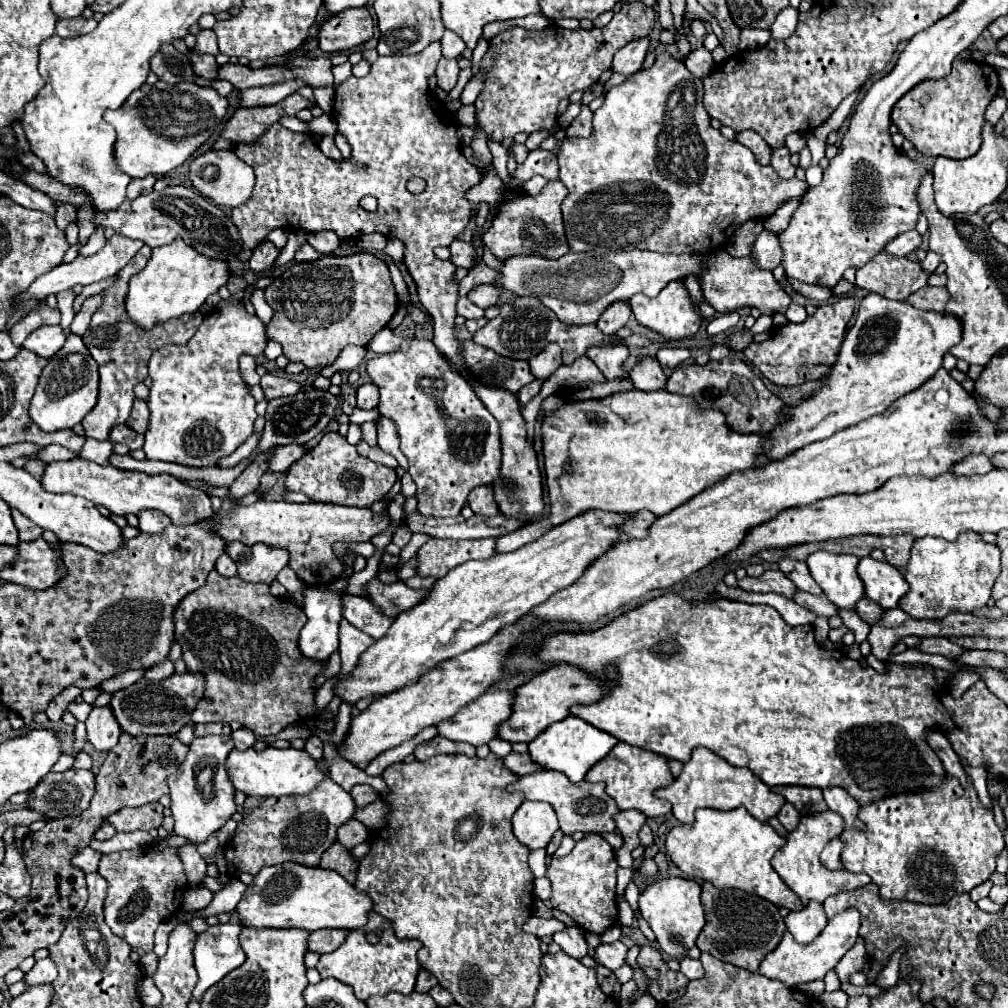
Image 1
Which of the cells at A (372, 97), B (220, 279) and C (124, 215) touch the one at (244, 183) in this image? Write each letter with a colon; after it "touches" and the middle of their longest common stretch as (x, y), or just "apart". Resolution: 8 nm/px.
A: touches (253, 172)
B: apart
C: touches (209, 199)

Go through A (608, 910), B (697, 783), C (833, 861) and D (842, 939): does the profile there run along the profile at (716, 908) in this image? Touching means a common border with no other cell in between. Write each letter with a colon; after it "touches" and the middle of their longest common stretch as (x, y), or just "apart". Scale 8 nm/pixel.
A: apart
B: apart
C: apart
D: touches (771, 951)

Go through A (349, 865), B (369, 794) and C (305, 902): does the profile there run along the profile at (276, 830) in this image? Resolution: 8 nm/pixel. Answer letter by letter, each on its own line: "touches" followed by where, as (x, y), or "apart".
A: touches (325, 850)
B: touches (353, 799)
C: touches (284, 862)

